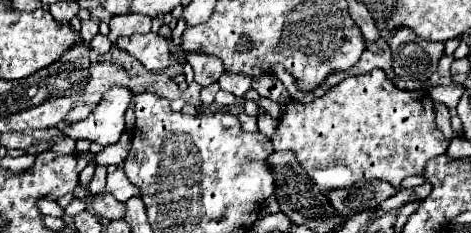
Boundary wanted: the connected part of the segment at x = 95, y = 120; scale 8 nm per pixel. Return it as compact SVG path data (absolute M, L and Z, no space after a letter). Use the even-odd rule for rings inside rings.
M111 87L87 119L75 123L69 129L63 129L63 133L71 139L89 139L101 145L119 141L125 129L123 115L131 103L131 97L133 93L127 91L127 87Z

